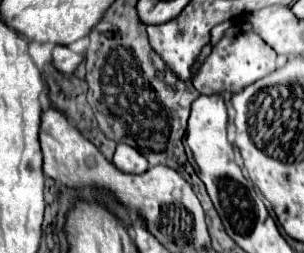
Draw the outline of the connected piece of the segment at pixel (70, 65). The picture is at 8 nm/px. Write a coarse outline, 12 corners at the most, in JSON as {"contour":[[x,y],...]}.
{"contour":[[56,46],[52,64],[62,74],[72,74],[82,54]]}

